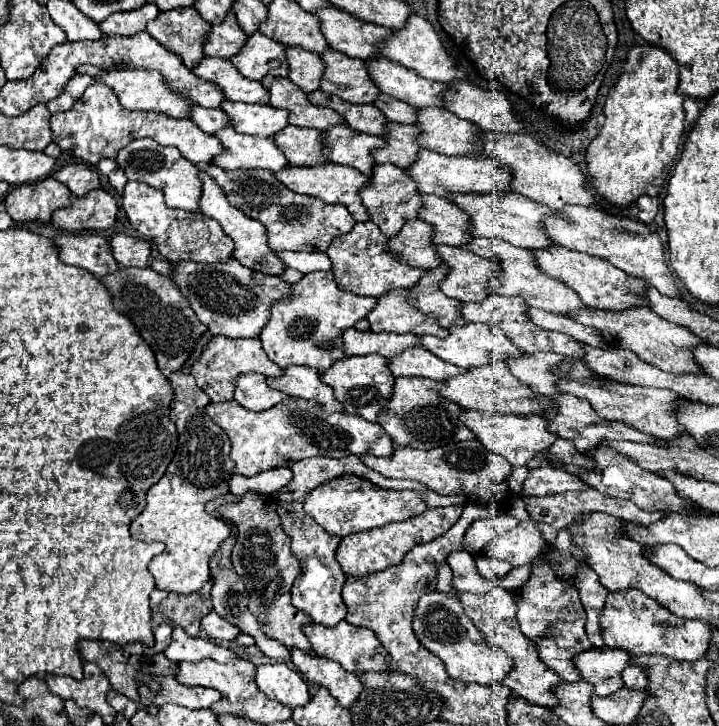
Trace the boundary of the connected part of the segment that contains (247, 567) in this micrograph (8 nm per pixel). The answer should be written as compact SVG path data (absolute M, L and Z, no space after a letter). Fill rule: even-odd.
M248 492L238 502L220 506L218 512L238 526L232 564L246 582L250 596L248 608L260 618L260 622L266 624L264 632L288 648L300 648L308 654L314 654L308 638L302 632L302 626L312 622L312 618L308 618L308 614L302 610L296 610L290 602L290 588L294 578L300 574L300 564L290 552L290 536L286 536L282 530L280 518L276 514L276 500L272 496Z

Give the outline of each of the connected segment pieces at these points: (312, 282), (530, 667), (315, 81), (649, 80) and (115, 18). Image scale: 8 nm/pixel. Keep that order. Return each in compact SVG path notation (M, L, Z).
M330 270L306 274L302 280L292 284L292 290L292 298L280 298L280 302L272 304L272 316L258 338L274 364L282 368L300 364L324 372L332 366L332 362L336 362L336 358L346 356L342 352L342 330L354 326L356 320L366 318L366 314L374 308L376 298L356 296L340 290Z
M494 586L488 594L472 594L472 592L462 592L460 594L460 602L464 606L464 612L466 616L476 624L476 628L484 634L486 642L490 646L498 646L502 648L506 654L510 654L514 658L514 666L512 670L506 674L504 678L504 686L508 686L514 694L520 694L524 696L526 700L530 700L532 704L540 704L540 706L554 706L556 704L556 698L552 694L552 688L556 684L562 682L562 678L552 672L550 668L546 668L540 658L538 658L538 652L534 648L534 642L528 640L522 632L520 632L520 626L518 626L518 620L516 620L516 602L512 598L512 594L500 586Z
M286 46L286 62L288 62L288 78L300 86L300 90L314 92L318 90L320 84L320 76L324 70L322 60L318 58L316 52L308 52L308 50L300 50L300 46Z
M650 44L634 46L630 50L622 74L606 98L604 104L606 122L598 132L598 136L590 142L586 152L592 188L610 204L618 208L628 208L630 204L636 202L636 198L644 194L658 196L662 192L670 168L674 168L680 140L684 136L684 108L682 108L684 96L680 96L676 90L678 90L678 64L674 62L674 58L670 58L664 50Z
M144 4L138 10L130 10L130 12L118 12L108 16L102 24L100 30L104 32L104 36L134 36L142 30L146 30L146 24L158 16L158 8L156 4Z

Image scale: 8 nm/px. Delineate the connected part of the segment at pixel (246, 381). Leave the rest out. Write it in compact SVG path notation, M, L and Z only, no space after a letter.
M242 374L236 380L236 390L234 390L234 400L254 412L262 412L272 408L274 404L284 400L284 394L278 390L272 390L262 374Z

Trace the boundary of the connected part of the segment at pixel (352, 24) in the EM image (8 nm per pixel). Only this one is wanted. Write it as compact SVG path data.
M326 6L314 12L320 22L320 30L330 48L348 54L348 58L366 60L370 56L378 56L376 44L388 36L388 28L360 22L352 14L338 10L334 6Z

